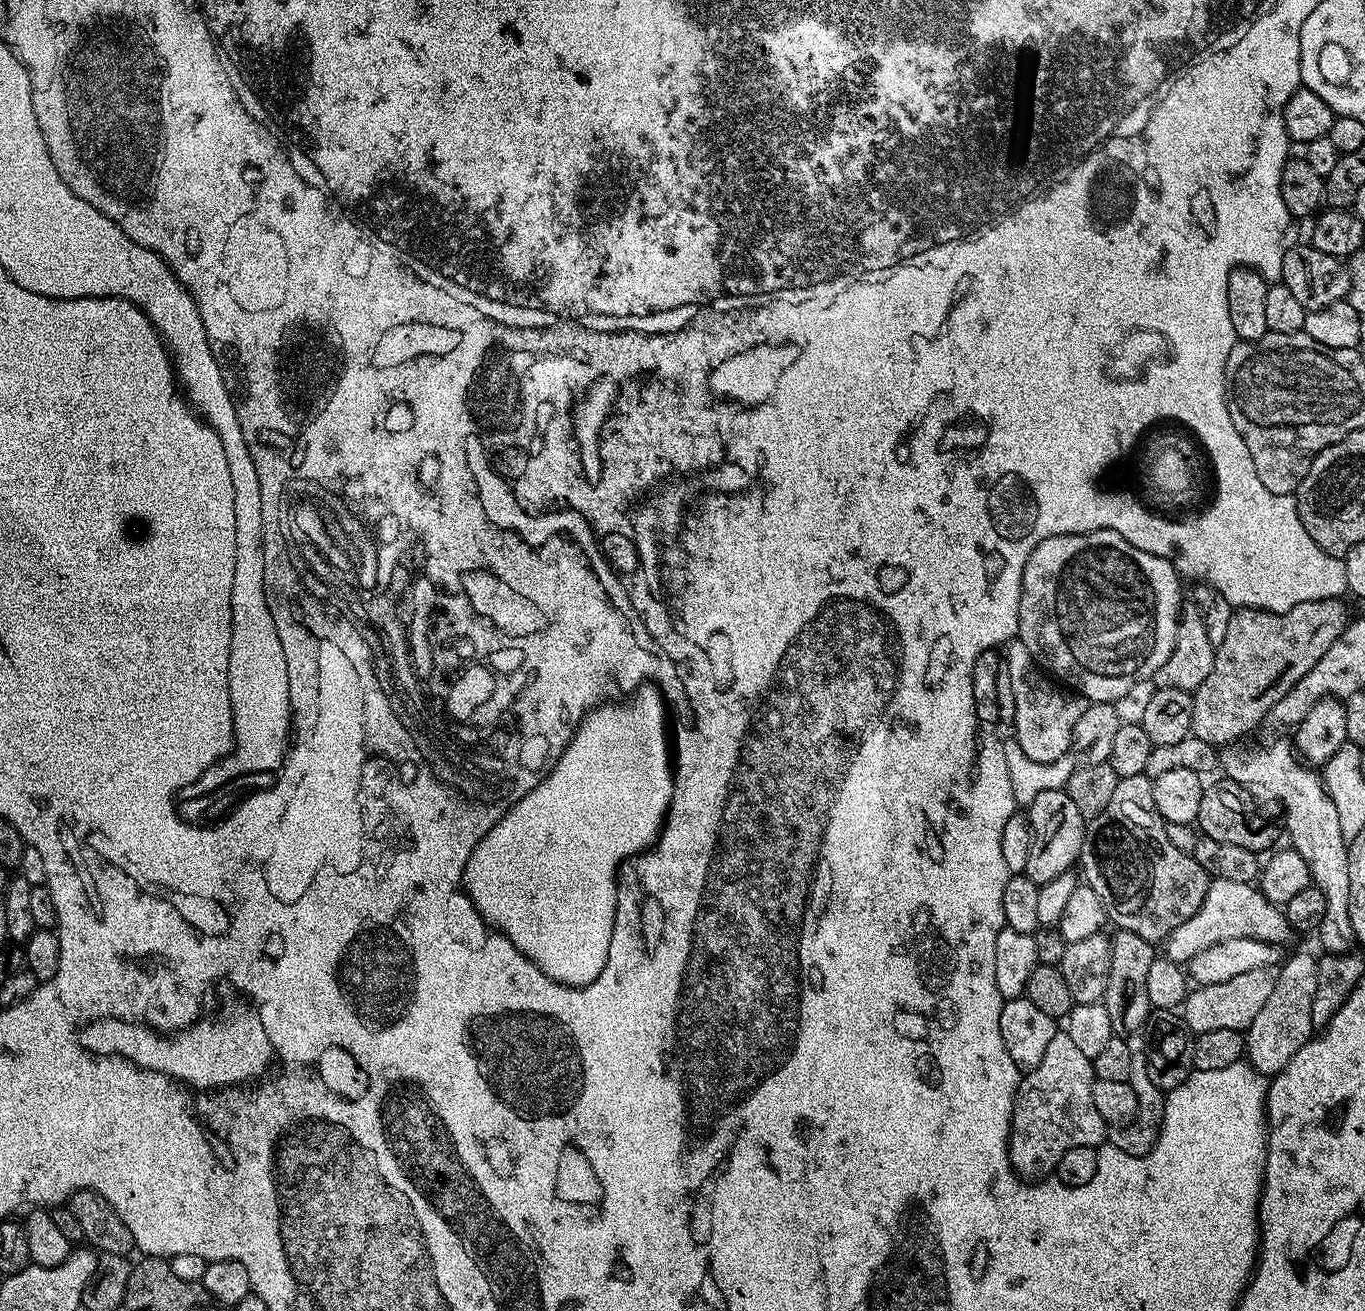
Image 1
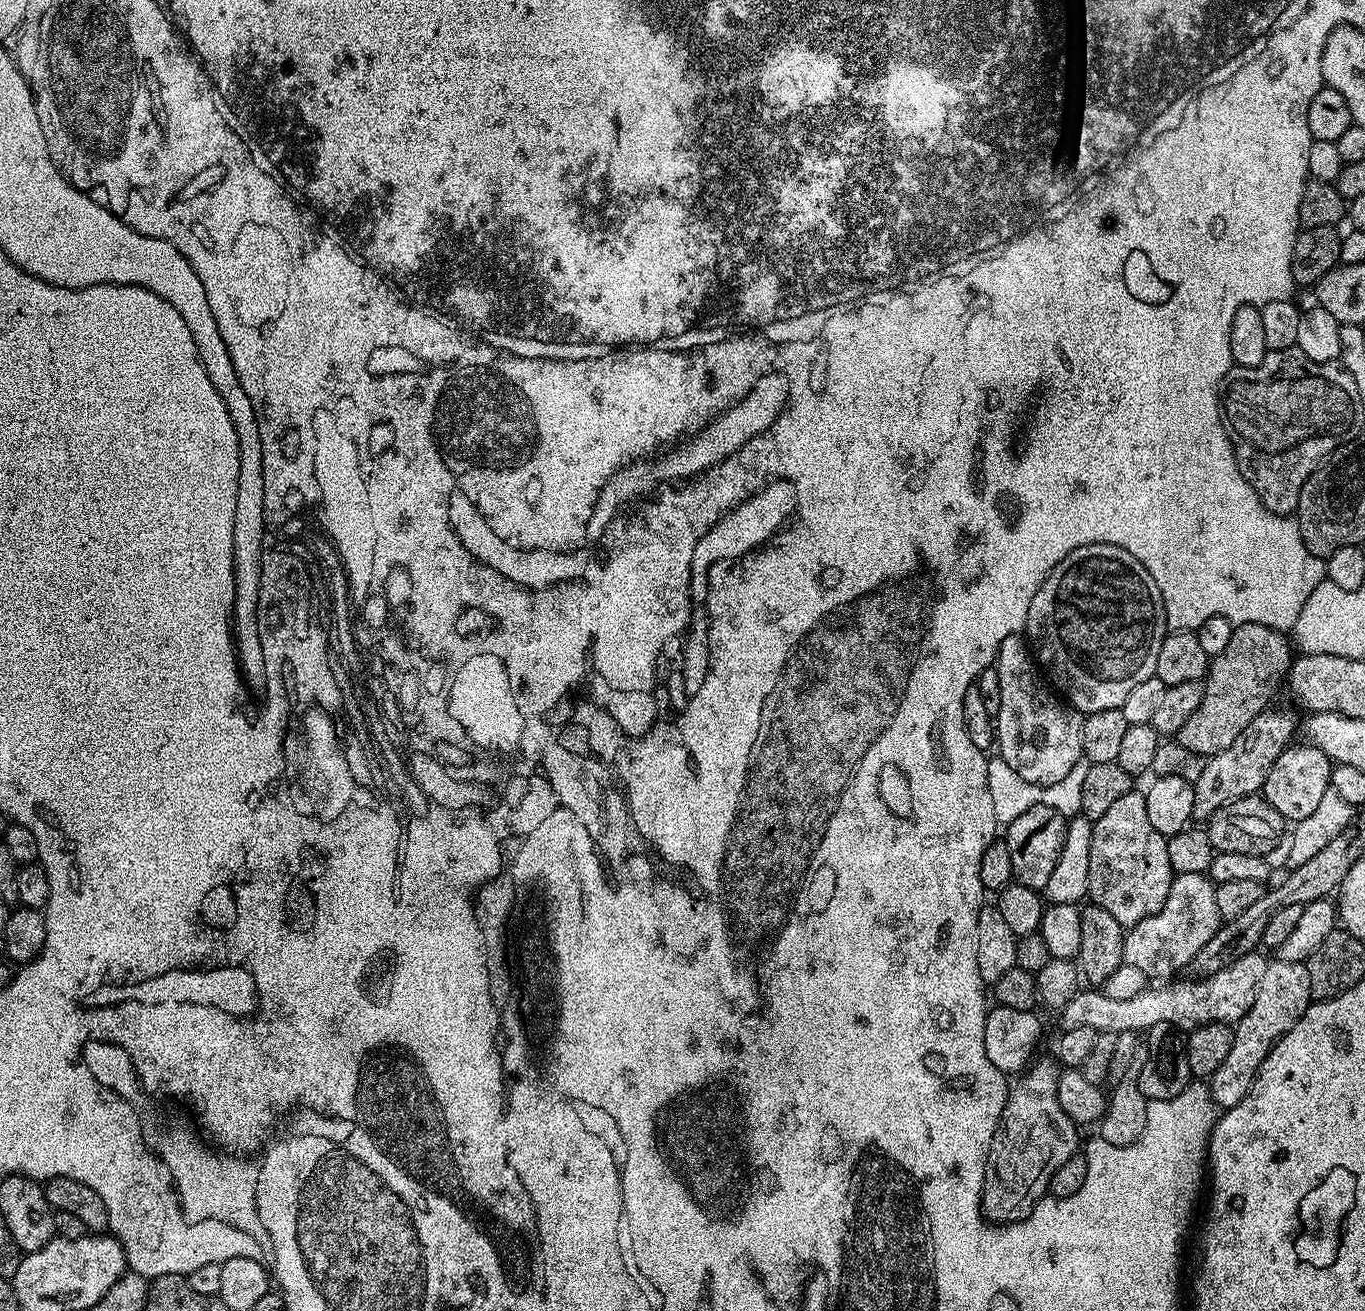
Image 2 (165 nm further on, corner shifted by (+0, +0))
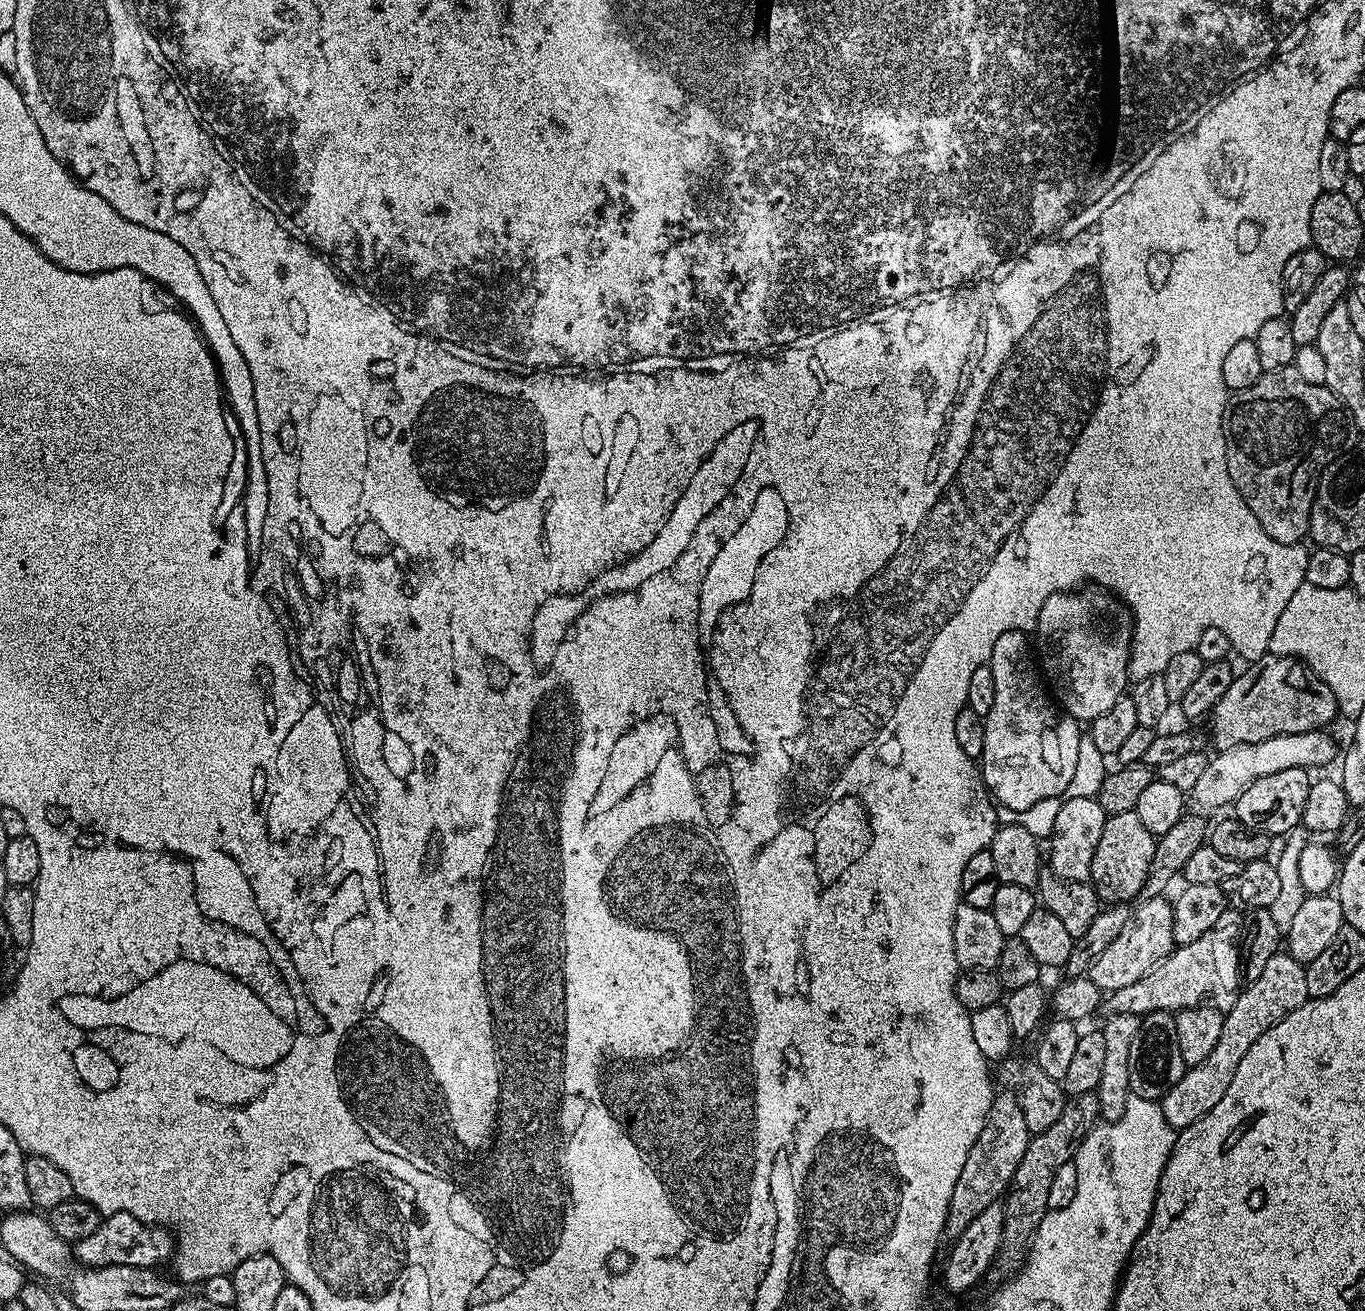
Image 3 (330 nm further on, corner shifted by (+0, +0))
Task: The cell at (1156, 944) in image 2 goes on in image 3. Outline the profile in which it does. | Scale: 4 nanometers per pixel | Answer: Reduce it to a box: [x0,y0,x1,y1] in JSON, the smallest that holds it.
[1090,896,1174,994]

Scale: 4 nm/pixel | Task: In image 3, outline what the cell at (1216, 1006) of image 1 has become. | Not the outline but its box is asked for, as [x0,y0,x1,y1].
[1106,906,1242,1017]

